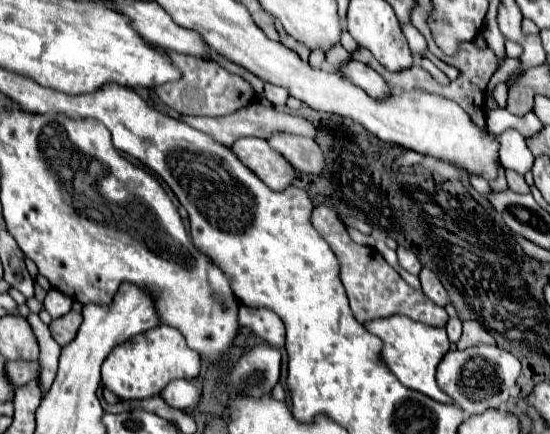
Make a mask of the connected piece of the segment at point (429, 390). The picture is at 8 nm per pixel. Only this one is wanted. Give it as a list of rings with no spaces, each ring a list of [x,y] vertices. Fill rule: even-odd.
[[[392,315],[392,317],[384,317],[384,319],[374,319],[374,321],[364,323],[364,327],[366,327],[366,331],[370,331],[382,339],[382,353],[380,353],[382,361],[386,363],[386,367],[396,375],[396,379],[402,385],[406,385],[414,391],[420,391],[440,403],[452,403],[452,399],[438,389],[436,377],[434,377],[438,361],[442,361],[442,357],[450,349],[446,329],[416,323],[416,321],[408,319],[406,315]]]

